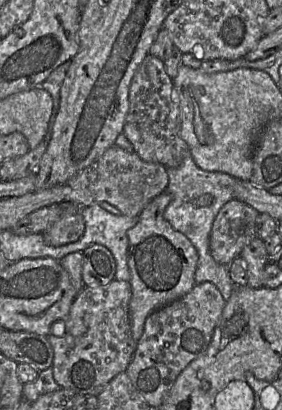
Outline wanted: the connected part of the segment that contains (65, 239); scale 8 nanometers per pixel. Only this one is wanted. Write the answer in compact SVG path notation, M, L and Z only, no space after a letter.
M62 202L62 217L50 226L43 234L46 244L59 247L78 241L85 231L82 206Z

